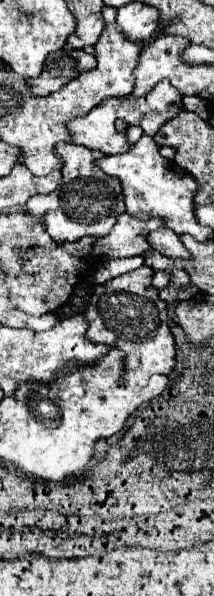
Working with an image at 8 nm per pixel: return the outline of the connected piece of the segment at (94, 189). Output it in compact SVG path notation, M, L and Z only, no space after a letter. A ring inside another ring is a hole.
M59 142L55 146L55 154L61 160L63 184L59 184L59 188L51 194L37 194L29 198L23 212L39 220L57 244L77 242L83 236L107 236L115 226L117 218L125 212L125 200L119 188L119 180L107 176L101 168L95 166L95 160L103 154L73 142Z

